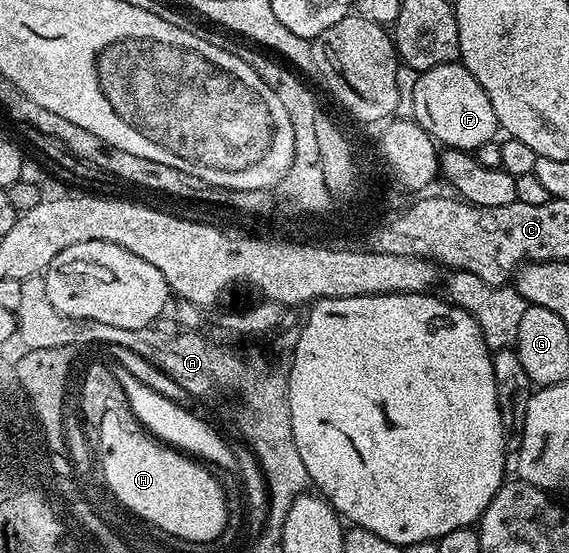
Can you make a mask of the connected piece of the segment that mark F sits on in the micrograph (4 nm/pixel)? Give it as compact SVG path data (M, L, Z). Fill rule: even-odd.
M451 61L430 67L415 79L411 116L432 136L433 141L449 149L474 151L497 136L498 122L494 107L490 107L490 99L486 91L482 91L482 83L470 75L463 63Z

